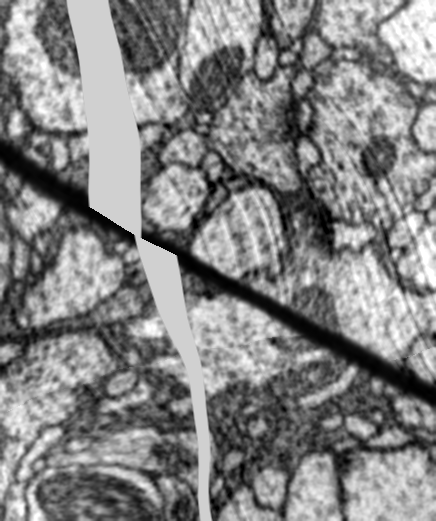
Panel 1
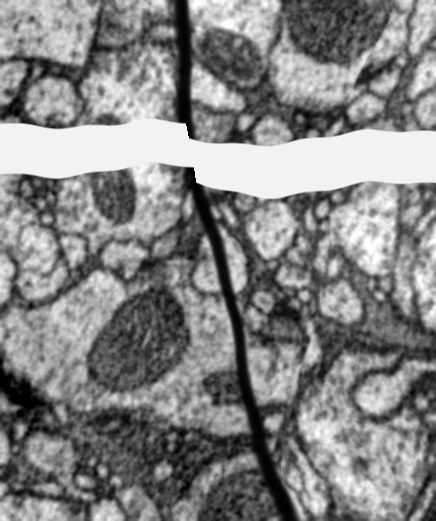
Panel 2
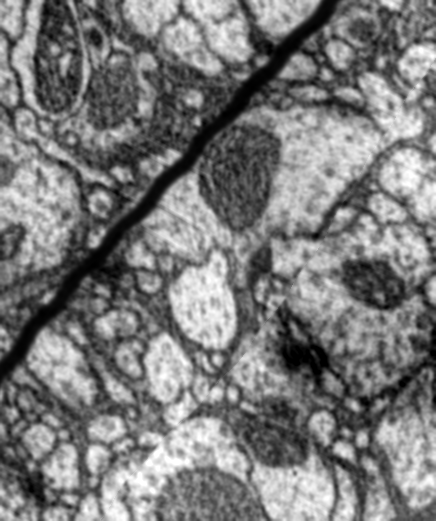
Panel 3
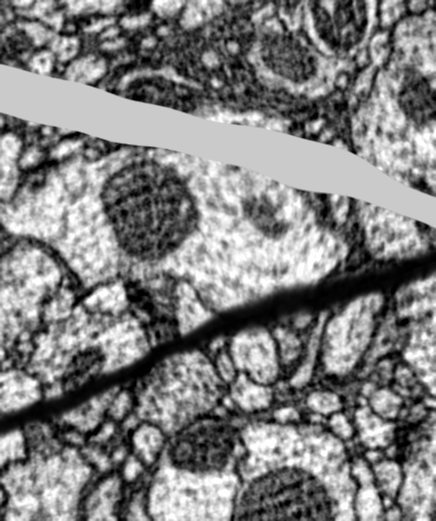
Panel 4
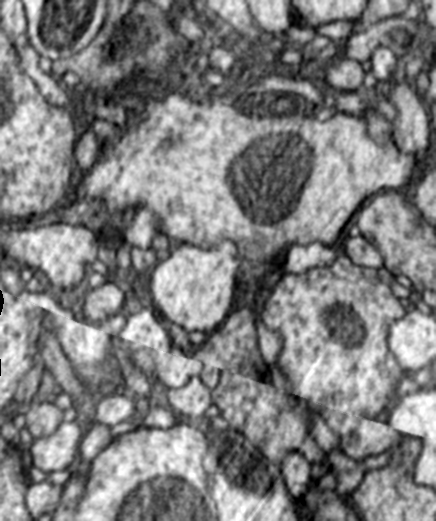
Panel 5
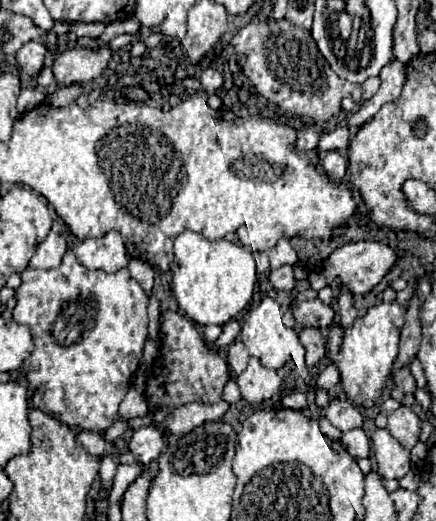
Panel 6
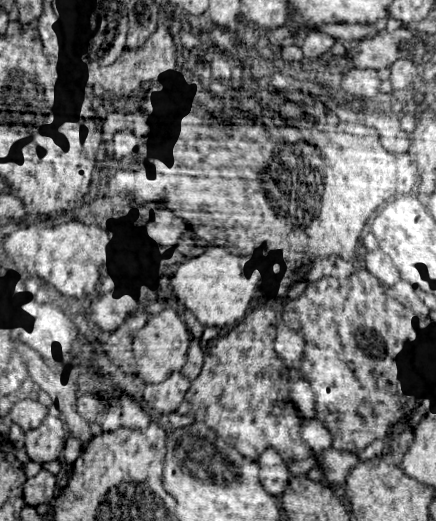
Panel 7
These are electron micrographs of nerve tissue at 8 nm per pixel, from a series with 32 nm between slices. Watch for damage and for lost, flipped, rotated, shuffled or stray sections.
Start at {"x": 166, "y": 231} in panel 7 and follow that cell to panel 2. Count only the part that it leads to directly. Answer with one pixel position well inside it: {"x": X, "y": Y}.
{"x": 256, "y": 320}

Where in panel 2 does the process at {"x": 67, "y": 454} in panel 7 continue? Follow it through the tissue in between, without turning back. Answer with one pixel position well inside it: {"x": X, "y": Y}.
{"x": 385, "y": 80}

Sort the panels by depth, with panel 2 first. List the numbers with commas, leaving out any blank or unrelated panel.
2, 6, 3, 4, 5, 1, 7

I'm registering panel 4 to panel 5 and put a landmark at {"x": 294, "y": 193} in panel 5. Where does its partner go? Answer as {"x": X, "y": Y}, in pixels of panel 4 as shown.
{"x": 122, "y": 226}

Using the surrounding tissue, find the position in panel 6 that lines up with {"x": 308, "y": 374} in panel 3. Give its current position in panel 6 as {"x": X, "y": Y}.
{"x": 149, "y": 391}

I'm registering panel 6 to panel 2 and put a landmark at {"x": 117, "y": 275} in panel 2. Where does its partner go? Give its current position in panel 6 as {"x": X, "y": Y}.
{"x": 102, "y": 232}

